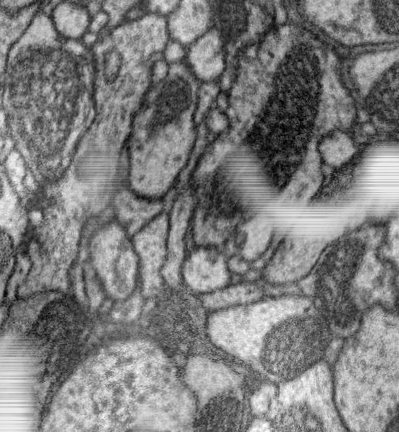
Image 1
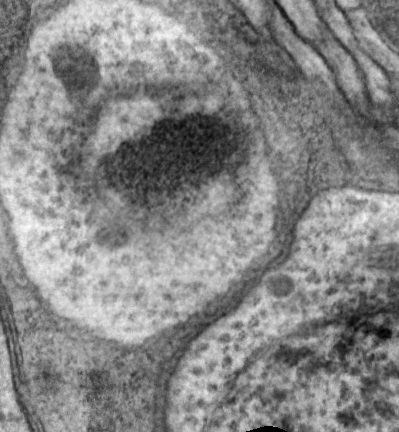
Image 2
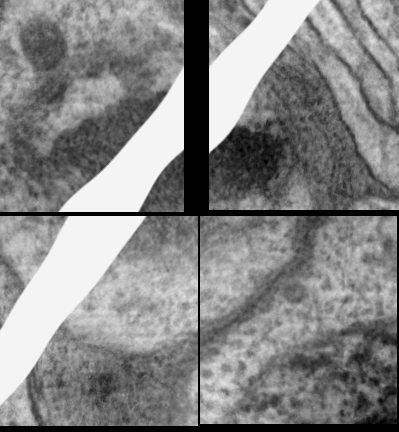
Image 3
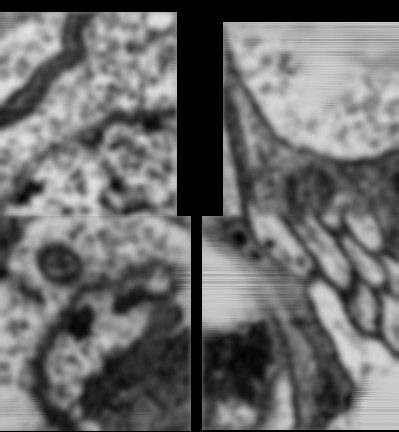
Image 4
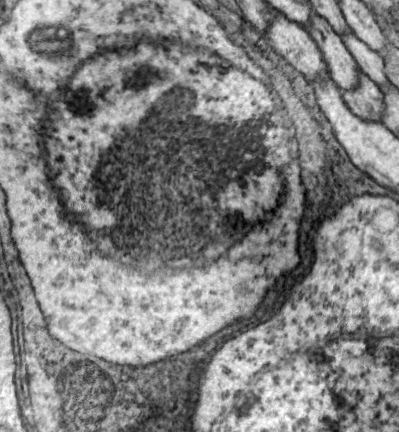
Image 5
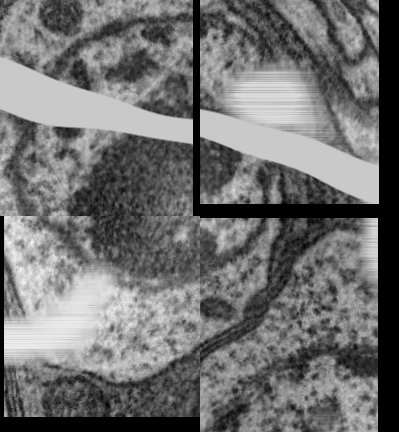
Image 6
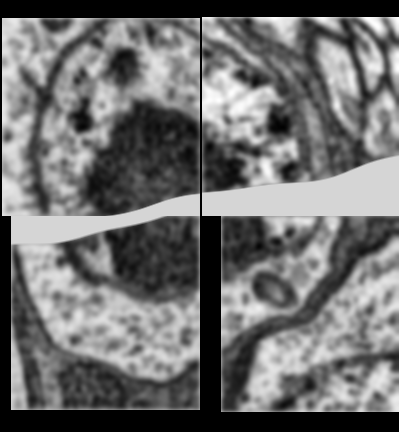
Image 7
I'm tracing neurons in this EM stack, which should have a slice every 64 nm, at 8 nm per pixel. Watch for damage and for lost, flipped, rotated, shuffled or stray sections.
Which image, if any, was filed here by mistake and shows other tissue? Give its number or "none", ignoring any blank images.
1

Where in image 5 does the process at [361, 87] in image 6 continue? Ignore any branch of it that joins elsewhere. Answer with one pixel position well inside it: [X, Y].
[365, 100]

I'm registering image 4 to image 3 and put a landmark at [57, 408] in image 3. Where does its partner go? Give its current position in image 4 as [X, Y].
[267, 207]

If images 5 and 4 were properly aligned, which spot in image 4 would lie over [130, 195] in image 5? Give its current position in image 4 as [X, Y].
[122, 410]

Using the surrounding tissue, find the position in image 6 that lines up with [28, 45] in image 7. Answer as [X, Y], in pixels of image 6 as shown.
[24, 38]

